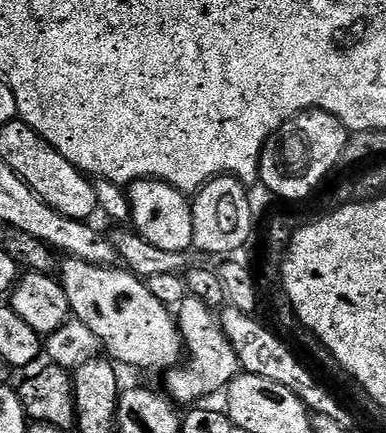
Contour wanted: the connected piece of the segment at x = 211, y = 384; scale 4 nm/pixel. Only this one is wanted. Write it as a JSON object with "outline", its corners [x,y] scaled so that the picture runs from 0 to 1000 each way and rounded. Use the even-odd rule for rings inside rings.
{"outline":[[[484,684],[459,716],[459,758],[479,804],[500,829],[490,852],[438,850],[430,859],[430,898],[440,908],[528,908],[549,912],[583,901],[591,882],[624,859],[622,834],[583,767],[560,755],[544,725],[547,716],[526,695]],[[440,905],[440,908],[438,908]]]}

